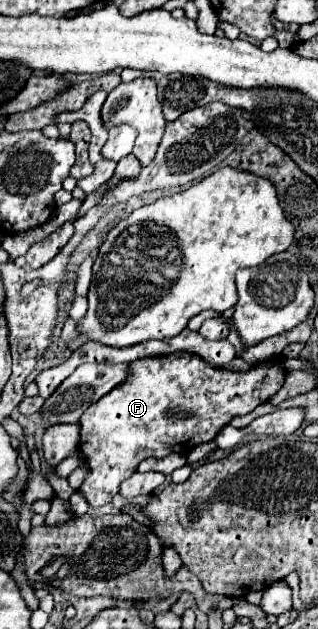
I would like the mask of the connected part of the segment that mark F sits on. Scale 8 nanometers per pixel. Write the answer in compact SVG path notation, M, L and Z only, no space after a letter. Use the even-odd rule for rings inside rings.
M187 351L133 361L127 381L113 387L97 405L91 405L79 421L79 449L91 469L79 491L91 507L101 507L117 495L121 481L131 477L143 459L189 453L199 443L215 439L233 417L251 413L283 387L287 371L281 361L283 357L273 357L247 371L215 367ZM181 413L189 417L179 417Z

